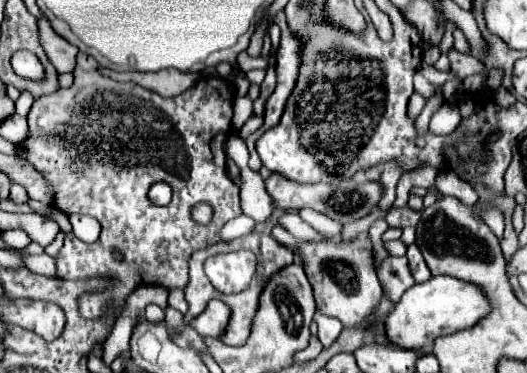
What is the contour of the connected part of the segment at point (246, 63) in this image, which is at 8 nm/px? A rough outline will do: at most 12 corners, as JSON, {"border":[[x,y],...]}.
{"border":[[246,51],[238,55],[237,63],[245,73],[266,69],[266,60],[256,60]]}

